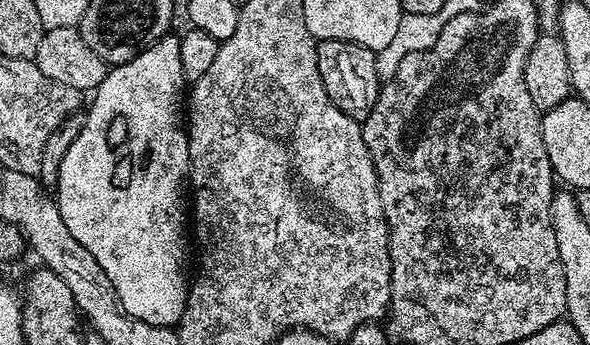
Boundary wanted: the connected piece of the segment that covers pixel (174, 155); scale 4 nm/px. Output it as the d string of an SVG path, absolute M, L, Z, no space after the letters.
M169 32L163 38L159 38L153 46L146 48L134 60L121 66L111 67L91 98L92 107L87 107L86 124L82 132L78 132L78 140L70 144L70 152L66 152L62 160L62 168L58 172L58 180L54 187L56 207L60 209L66 228L70 228L70 236L74 236L74 240L78 240L78 244L82 244L82 248L86 248L86 252L90 252L90 256L98 260L102 272L110 276L110 284L114 284L114 292L120 301L120 309L129 318L145 322L150 326L175 327L186 308L190 285L189 275L184 275L184 245L190 242L190 171L188 169L188 132L185 119L182 117L182 111L186 106L186 83L182 72L179 37Z

